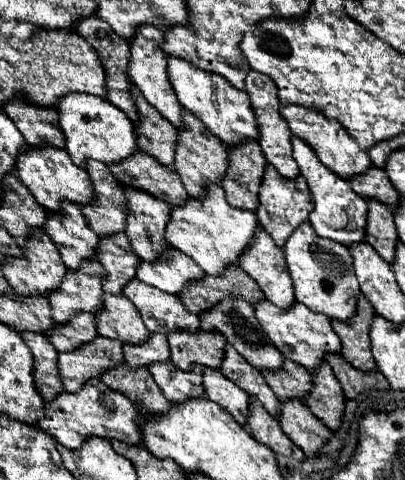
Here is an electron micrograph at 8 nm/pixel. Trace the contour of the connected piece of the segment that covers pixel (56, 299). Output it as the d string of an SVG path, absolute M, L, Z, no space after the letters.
M97 259L83 261L81 269L77 271L69 269L67 277L63 277L63 285L49 297L53 319L57 323L67 323L77 311L95 313L103 301L101 277L103 267Z

